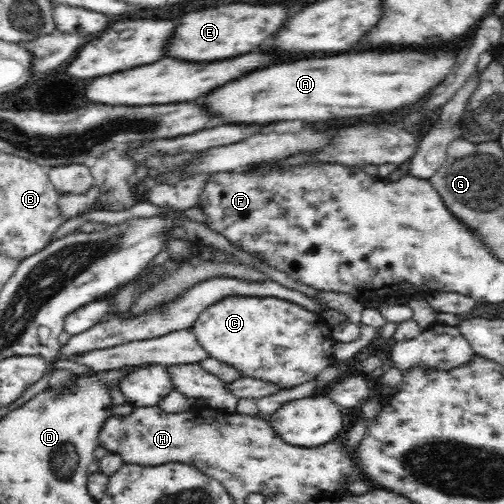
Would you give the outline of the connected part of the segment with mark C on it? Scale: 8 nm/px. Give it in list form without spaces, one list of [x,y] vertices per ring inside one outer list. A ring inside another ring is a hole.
[[[252,295],[226,297],[222,300],[218,300],[218,302],[214,302],[214,304],[210,304],[210,306],[207,306],[202,310],[202,312],[200,312],[200,316],[195,320],[192,327],[193,333],[196,335],[198,342],[204,347],[205,352],[207,352],[210,357],[215,358],[220,362],[225,362],[225,364],[233,366],[236,370],[241,370],[246,377],[256,378],[266,382],[273,382],[273,384],[277,384],[282,388],[291,388],[292,386],[298,386],[300,384],[304,384],[304,382],[315,379],[316,376],[318,376],[325,368],[328,368],[328,366],[330,366],[334,361],[333,345],[335,341],[331,334],[331,327],[328,323],[324,321],[319,313],[312,312],[299,304],[282,298],[268,297],[267,295],[260,297]]]

